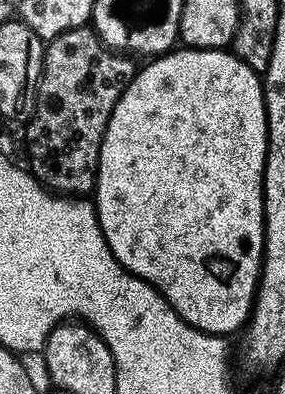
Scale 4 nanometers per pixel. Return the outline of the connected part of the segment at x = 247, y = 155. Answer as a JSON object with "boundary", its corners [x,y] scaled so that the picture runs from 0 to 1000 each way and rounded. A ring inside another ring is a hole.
{"boundary":[[[621,119],[596,135],[579,135],[568,145],[523,152],[519,165],[481,183],[470,198],[442,221],[428,251],[393,277],[386,312],[372,322],[372,343],[351,365],[351,419],[337,429],[337,477],[330,482],[330,518],[337,523],[337,553],[351,561],[351,574],[365,589],[372,617],[386,637],[414,657],[414,668],[432,683],[449,683],[474,703],[491,703],[523,723],[565,744],[596,769],[596,779],[660,825],[702,835],[712,845],[754,845],[761,850],[804,850],[825,835],[853,838],[870,822],[874,805],[884,802],[884,769],[898,761],[898,728],[912,718],[912,685],[926,680],[926,416],[940,401],[940,284],[926,269],[926,218],[916,188],[898,185],[863,160],[849,160],[828,147],[828,137],[786,124],[667,124],[656,119]]]}

